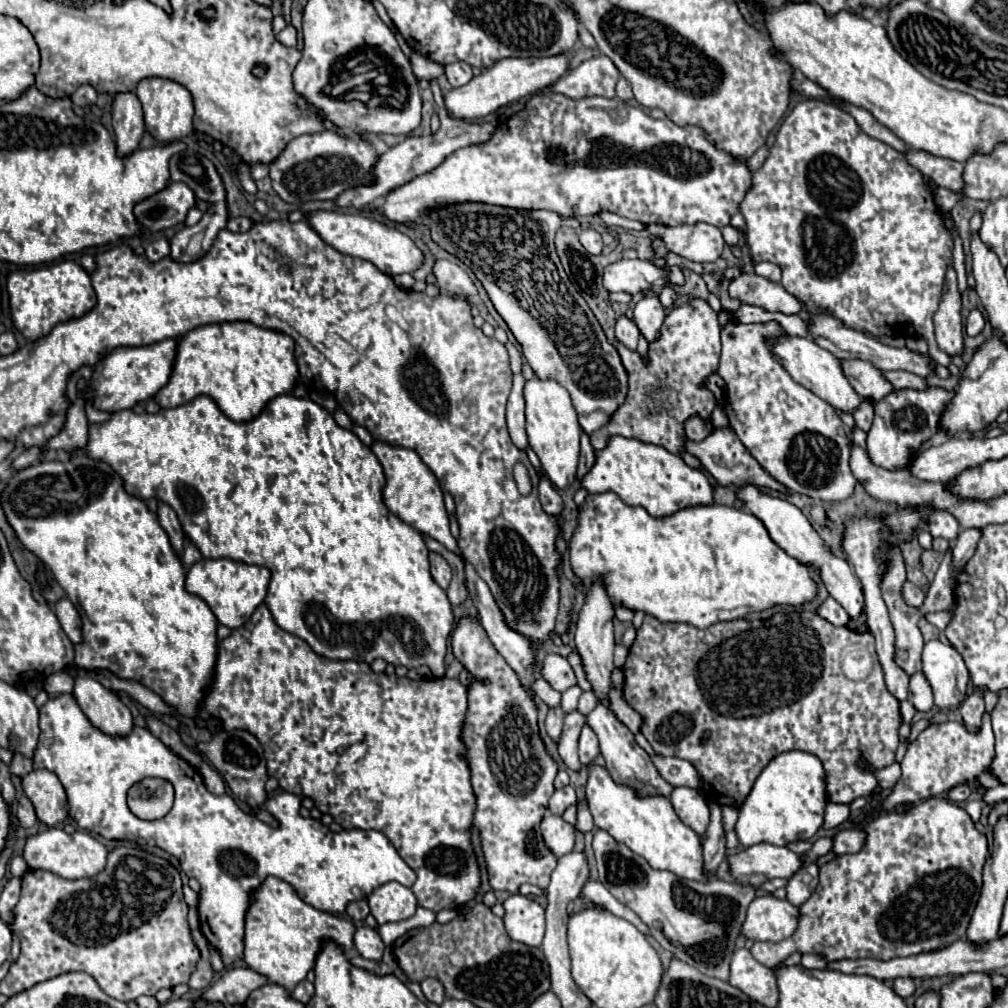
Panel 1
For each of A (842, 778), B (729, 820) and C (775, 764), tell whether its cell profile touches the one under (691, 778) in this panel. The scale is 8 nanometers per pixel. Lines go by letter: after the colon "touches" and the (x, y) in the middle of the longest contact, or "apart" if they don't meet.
A: touches (684, 760)
B: apart
C: apart

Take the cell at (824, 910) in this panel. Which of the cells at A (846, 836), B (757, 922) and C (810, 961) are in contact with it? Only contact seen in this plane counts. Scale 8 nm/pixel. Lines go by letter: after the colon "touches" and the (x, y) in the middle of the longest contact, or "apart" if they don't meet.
A: touches (860, 849)
B: touches (768, 940)
C: touches (814, 952)

